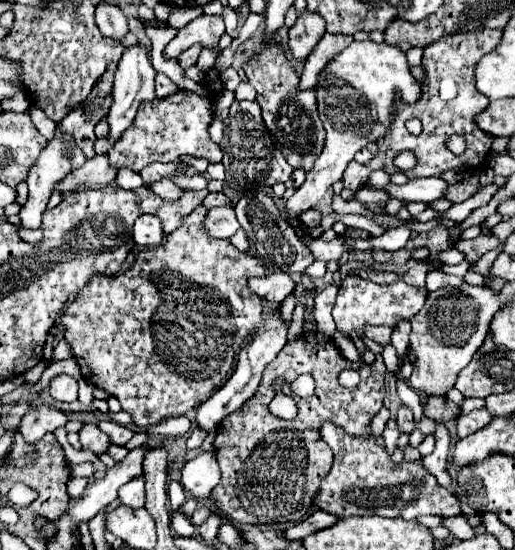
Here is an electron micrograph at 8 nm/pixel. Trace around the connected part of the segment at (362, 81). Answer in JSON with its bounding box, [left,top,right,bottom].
[287,41,421,215]

